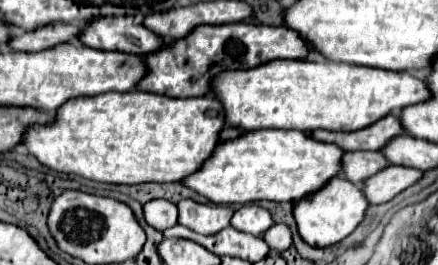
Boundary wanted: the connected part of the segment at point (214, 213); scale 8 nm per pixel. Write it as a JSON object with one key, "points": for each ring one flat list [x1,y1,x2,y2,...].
{"points":[[192,199,180,201,178,211,178,223,190,227,200,235,216,235,230,225,230,219,234,215,232,207,228,205,202,205]]}

